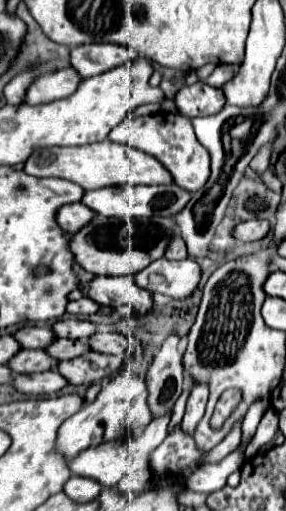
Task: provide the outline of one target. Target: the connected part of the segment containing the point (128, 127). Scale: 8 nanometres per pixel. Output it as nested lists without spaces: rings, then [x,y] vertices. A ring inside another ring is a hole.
[[[157,112],[157,114],[149,114],[149,116],[125,118],[117,128],[111,130],[109,140],[129,144],[137,150],[143,150],[143,152],[155,156],[173,174],[175,184],[181,186],[183,190],[197,192],[209,180],[211,158],[209,158],[209,152],[197,140],[189,118],[169,114],[169,112]]]

